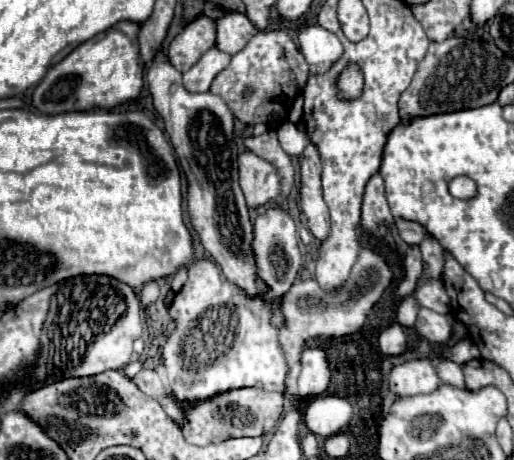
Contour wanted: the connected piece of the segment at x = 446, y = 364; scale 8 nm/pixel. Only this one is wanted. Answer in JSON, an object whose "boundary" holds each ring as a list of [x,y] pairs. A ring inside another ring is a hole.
{"boundary":[[[442,360],[434,368],[436,368],[436,374],[440,376],[442,382],[464,388],[464,376],[462,376],[462,368],[458,364],[454,364],[450,360]]]}

